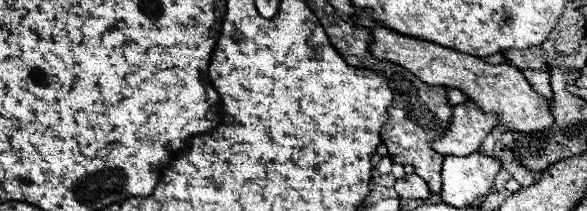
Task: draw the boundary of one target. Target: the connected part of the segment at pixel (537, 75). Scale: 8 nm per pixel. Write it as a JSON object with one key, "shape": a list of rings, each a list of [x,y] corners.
{"shape":[[[523,70],[523,76],[527,78],[527,82],[531,84],[531,88],[535,92],[539,92],[543,98],[553,100],[553,92],[551,92],[551,84],[549,84],[549,72],[543,70]]]}

